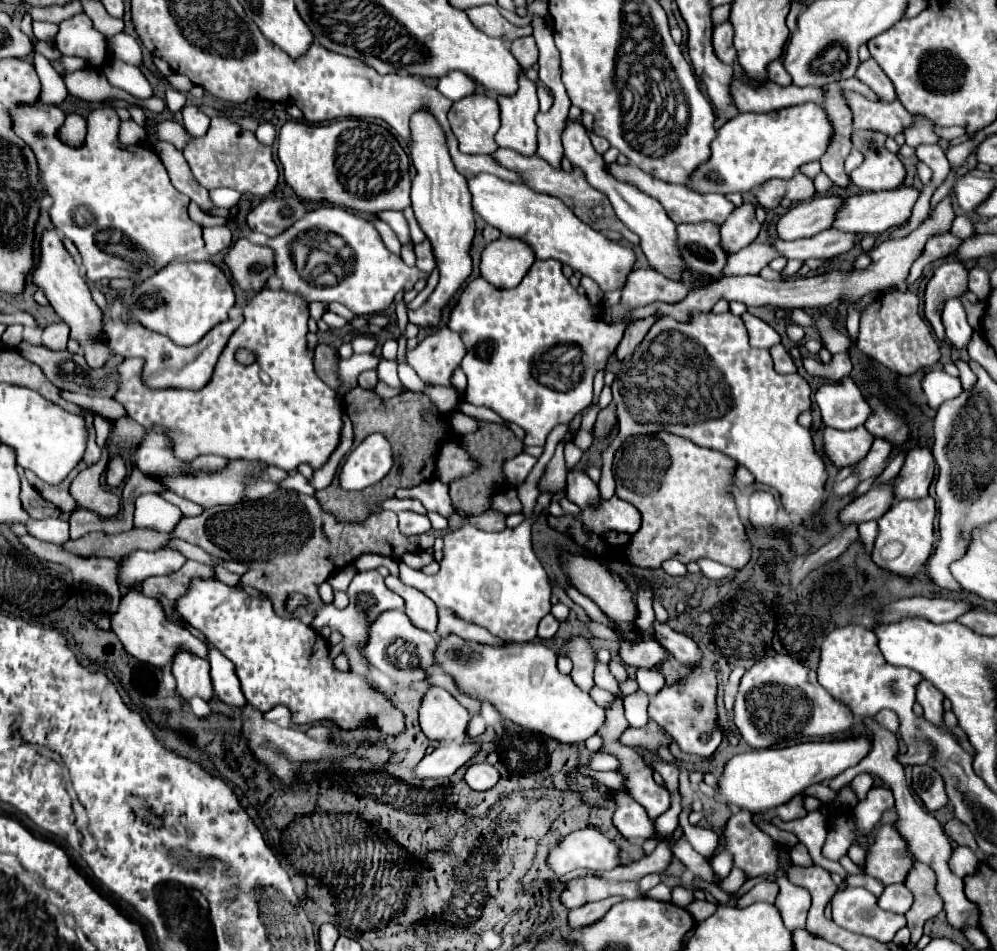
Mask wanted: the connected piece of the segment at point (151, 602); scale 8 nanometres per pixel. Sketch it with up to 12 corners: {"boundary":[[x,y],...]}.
{"boundary":[[136,588],[110,616],[126,652],[164,668],[178,648],[208,644],[170,622]]}

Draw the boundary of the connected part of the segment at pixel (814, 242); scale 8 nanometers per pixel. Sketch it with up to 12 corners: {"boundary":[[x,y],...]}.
{"boundary":[[824,230],[796,242],[778,240],[784,258],[832,258],[860,234]]}

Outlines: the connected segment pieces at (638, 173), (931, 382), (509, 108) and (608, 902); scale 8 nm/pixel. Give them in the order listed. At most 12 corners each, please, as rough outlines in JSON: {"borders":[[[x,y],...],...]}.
{"borders":[[[636,166],[608,172],[656,198],[674,224],[724,222],[734,206],[722,194],[668,184]],[[928,370],[922,390],[932,408],[962,392],[960,378]],[[522,72],[512,96],[496,96],[496,144],[520,154],[538,148],[536,84]],[[620,898],[590,902],[568,914],[570,928],[580,930],[606,914]]]}

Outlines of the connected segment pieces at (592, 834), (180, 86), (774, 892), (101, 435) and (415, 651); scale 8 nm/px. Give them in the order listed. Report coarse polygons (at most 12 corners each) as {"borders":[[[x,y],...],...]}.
{"borders":[[[578,830],[548,856],[558,876],[576,868],[612,870],[618,846]],[[173,73],[167,81],[181,92],[195,85],[186,76]],[[762,880],[744,896],[738,906],[752,902],[774,902],[778,884]],[[98,414],[93,424],[96,443],[101,449],[107,446],[113,420]],[[404,612],[370,624],[362,652],[396,684],[424,680],[436,638]]]}

